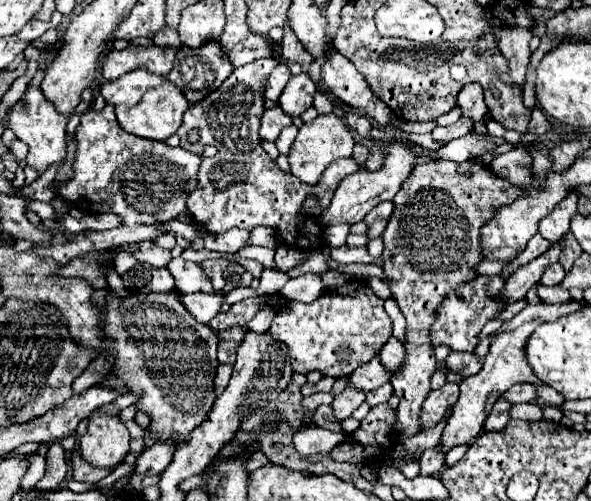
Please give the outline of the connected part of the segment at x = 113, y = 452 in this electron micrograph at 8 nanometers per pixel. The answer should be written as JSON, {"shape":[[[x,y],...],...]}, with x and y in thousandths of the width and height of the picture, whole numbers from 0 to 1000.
{"shape":[[[156,820],[149,860],[132,876],[132,900],[156,932],[196,932],[220,900],[217,884],[217,856],[196,828]]]}

